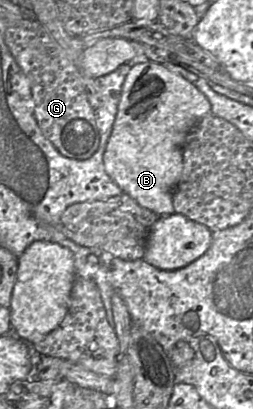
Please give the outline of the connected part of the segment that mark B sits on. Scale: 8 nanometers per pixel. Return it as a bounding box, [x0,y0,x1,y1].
[104,61,211,217]

